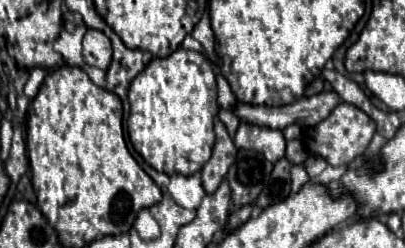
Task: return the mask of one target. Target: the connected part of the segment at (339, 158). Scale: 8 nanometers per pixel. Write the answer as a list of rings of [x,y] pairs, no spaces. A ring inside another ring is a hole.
[[[339,102],[333,112],[321,120],[317,126],[305,130],[305,146],[311,154],[317,154],[327,160],[331,166],[347,166],[357,156],[365,154],[367,146],[371,144],[371,138],[375,134],[375,122],[357,106],[351,106],[347,102]]]

